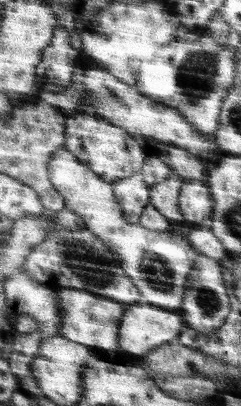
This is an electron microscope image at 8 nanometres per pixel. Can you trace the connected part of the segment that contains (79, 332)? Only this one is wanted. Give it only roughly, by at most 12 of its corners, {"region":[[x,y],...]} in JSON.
{"region":[[61,287],[63,337],[120,349],[125,304]]}

